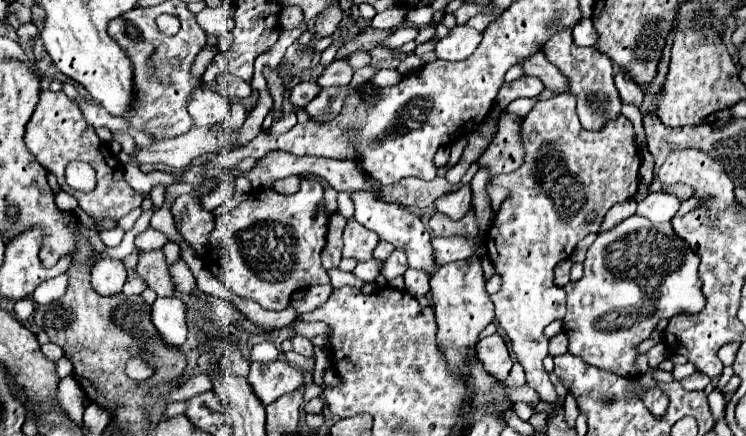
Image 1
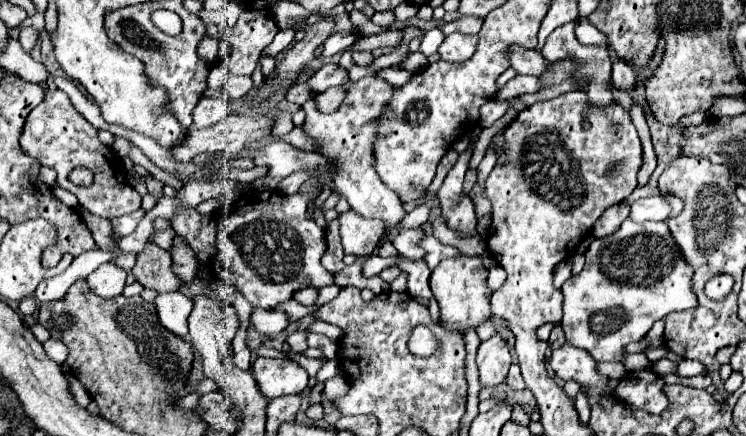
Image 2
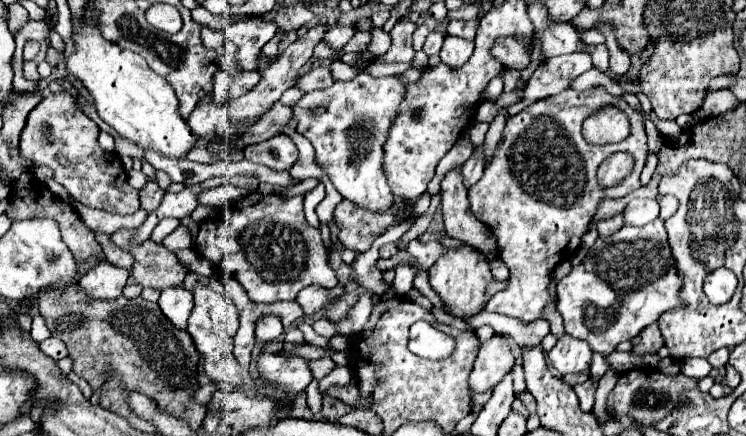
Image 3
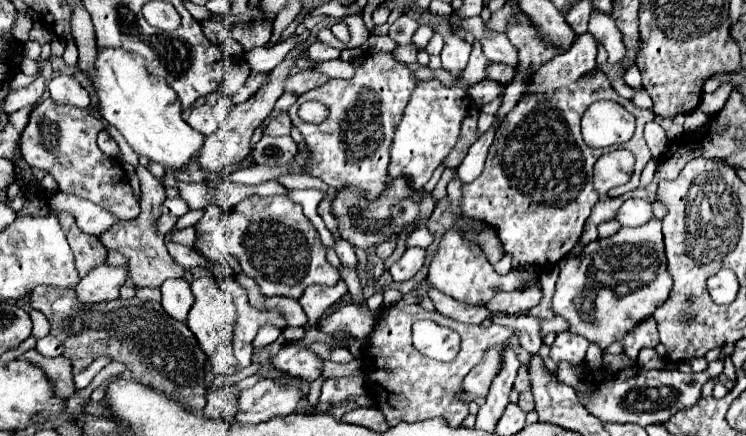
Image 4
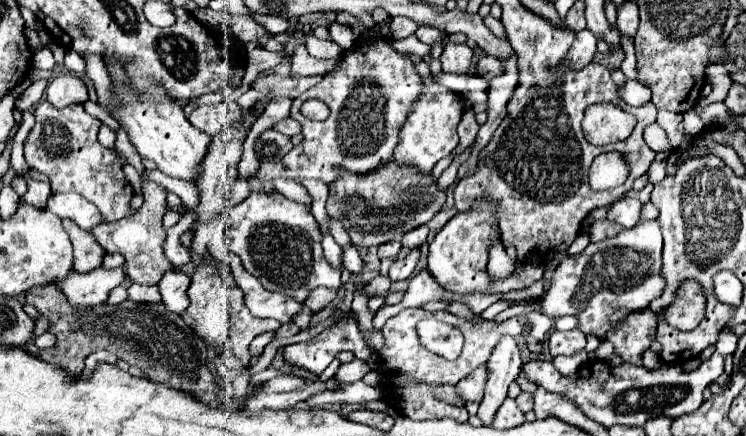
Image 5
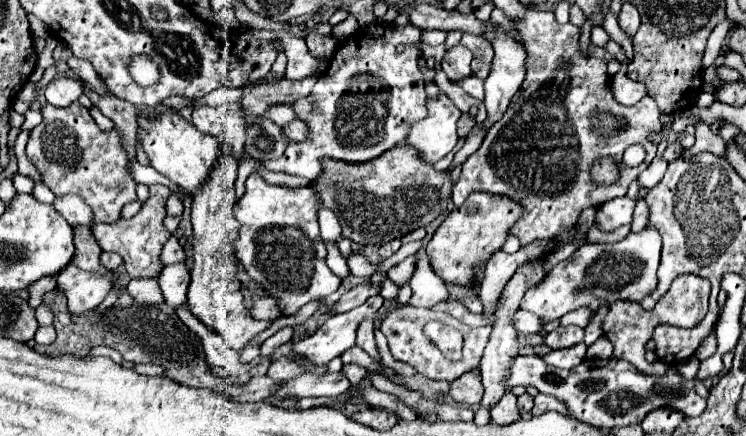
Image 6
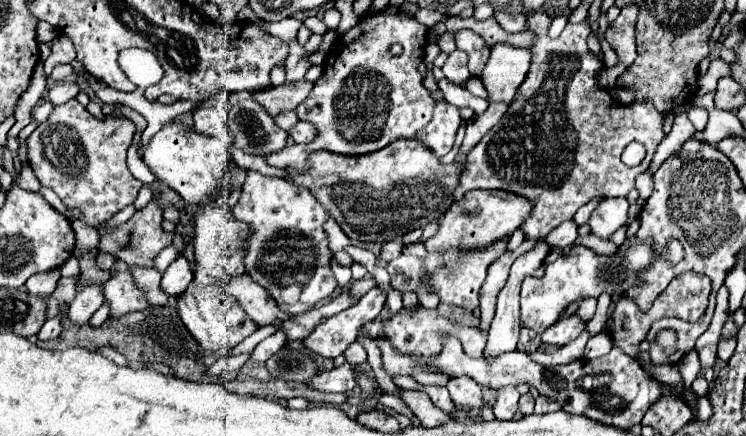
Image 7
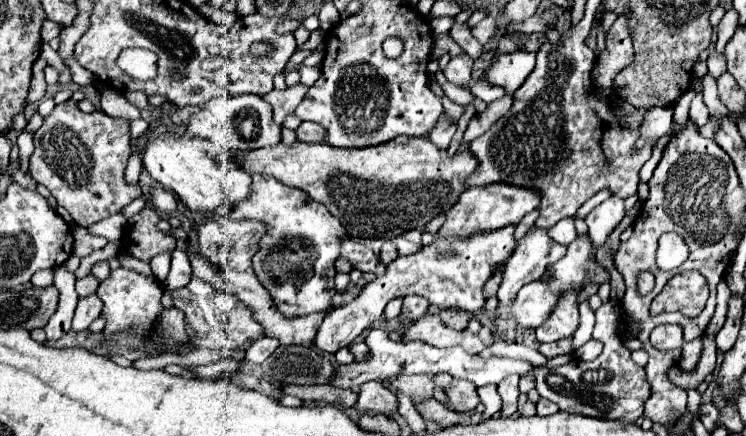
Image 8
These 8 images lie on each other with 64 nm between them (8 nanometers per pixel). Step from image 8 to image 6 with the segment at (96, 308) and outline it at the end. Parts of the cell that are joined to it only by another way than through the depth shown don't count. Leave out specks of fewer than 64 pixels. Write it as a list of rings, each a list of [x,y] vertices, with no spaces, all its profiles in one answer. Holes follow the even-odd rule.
[[[70,262],[58,276],[58,286],[66,290],[68,310],[72,316],[84,316],[86,312],[96,310],[96,306],[108,296],[112,288],[112,280],[116,274],[100,276],[80,270],[74,262]]]

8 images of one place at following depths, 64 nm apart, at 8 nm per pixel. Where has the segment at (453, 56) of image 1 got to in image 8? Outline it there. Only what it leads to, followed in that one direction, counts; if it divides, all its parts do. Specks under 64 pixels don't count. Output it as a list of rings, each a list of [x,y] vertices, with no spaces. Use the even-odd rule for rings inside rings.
[[[454,56],[450,64],[444,68],[444,76],[448,82],[458,84],[458,86],[468,86],[470,84],[470,74],[472,74],[472,58],[470,56]]]

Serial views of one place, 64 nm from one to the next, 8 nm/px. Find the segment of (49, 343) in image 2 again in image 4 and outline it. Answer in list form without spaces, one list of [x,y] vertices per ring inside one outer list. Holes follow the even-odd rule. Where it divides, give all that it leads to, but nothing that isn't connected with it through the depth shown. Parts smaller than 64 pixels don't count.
[[[44,336],[44,338],[38,340],[36,350],[38,350],[40,354],[44,354],[44,356],[54,358],[54,356],[60,356],[60,352],[62,352],[62,344],[60,344],[56,338],[52,338],[52,336]]]

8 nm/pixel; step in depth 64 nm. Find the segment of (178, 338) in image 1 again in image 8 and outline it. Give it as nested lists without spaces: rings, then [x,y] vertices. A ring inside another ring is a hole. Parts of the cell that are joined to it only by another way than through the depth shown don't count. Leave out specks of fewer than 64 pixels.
[[[174,250],[172,252],[172,268],[168,278],[162,282],[166,290],[176,290],[180,286],[186,286],[188,280],[192,276],[192,268],[190,268],[190,260],[186,256],[184,250]]]

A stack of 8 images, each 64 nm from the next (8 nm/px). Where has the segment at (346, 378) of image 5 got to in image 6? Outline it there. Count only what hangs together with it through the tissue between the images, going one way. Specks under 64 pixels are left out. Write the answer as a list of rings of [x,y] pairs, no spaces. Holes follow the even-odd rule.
[[[346,364],[341,369],[341,372],[350,380],[351,384],[360,384],[365,379],[367,370],[357,364]]]

